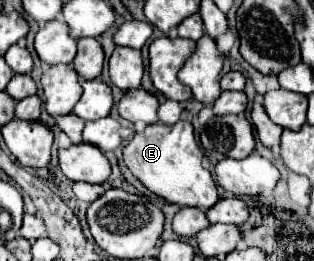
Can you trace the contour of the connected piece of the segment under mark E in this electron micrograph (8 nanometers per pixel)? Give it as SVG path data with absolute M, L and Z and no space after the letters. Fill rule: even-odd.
M178 121L174 125L146 125L146 129L142 133L136 133L124 147L126 167L150 193L180 207L188 205L208 211L218 201L218 191L210 171L202 165L202 159L204 155L194 139L192 123L188 121Z

